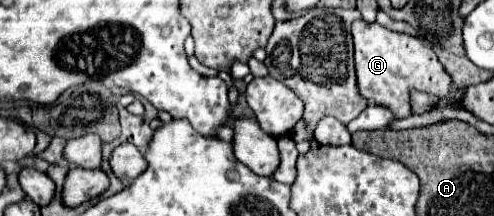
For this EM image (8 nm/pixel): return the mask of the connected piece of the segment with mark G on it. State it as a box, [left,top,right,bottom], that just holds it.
[352,20,452,120]

